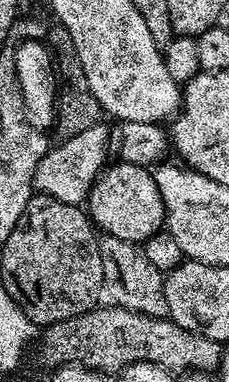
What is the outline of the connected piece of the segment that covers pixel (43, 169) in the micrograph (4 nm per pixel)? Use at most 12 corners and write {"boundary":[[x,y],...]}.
{"boundary":[[87,128],[46,149],[34,189],[84,203],[111,154],[111,130]]}

